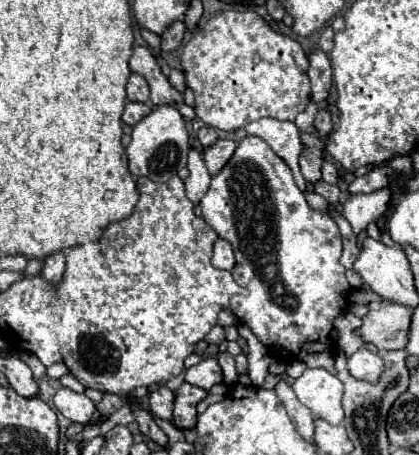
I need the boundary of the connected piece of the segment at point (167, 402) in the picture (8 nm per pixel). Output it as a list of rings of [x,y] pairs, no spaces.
[[[161,385],[159,389],[155,389],[151,395],[149,395],[149,407],[151,407],[151,413],[159,419],[167,419],[171,421],[173,419],[173,401],[175,401],[175,395],[171,389],[167,389],[165,385]]]

